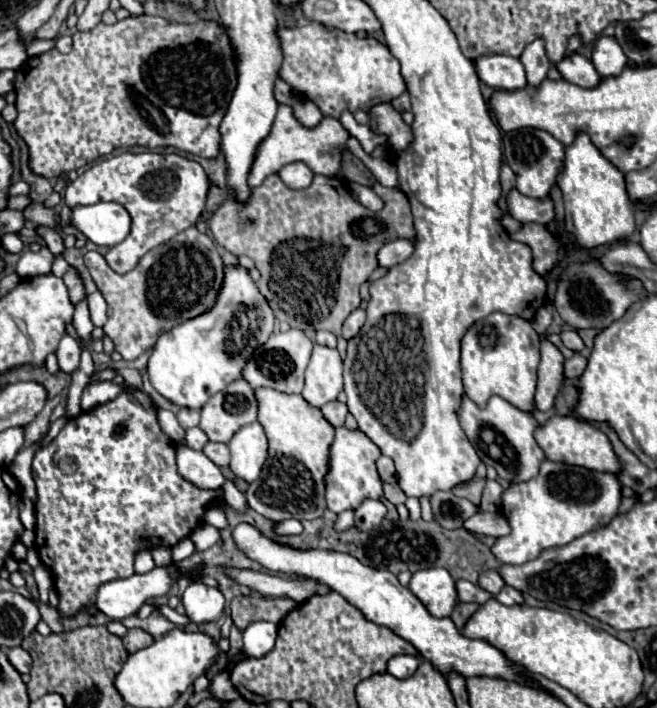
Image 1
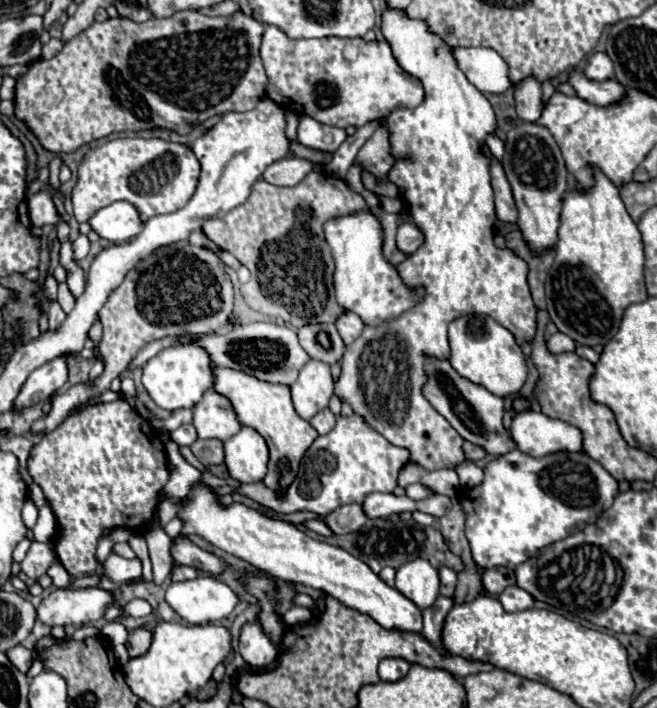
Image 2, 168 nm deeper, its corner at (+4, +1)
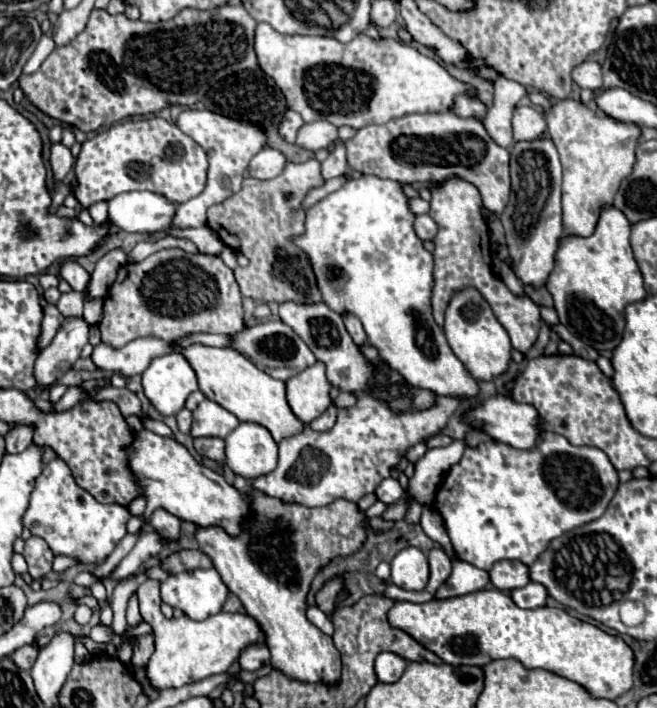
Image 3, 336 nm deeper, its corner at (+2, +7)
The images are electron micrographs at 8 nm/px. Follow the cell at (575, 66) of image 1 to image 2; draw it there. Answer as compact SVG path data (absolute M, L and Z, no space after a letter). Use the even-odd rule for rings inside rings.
M572 71L568 83L576 89L578 97L596 107L610 107L626 97L626 89L620 87L620 83L616 83L614 79L608 79L604 83L592 83L590 79L584 79L582 73Z

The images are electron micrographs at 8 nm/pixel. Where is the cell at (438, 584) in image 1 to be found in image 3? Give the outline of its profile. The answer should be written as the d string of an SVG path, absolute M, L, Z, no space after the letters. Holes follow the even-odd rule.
M402 549L392 559L392 583L406 591L426 589L430 577L428 557L420 549Z

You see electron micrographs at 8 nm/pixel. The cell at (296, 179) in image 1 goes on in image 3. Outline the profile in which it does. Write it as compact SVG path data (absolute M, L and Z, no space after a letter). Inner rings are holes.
M264 147L252 161L250 161L250 175L256 179L274 179L278 177L278 173L282 173L282 169L286 167L288 159L272 147Z

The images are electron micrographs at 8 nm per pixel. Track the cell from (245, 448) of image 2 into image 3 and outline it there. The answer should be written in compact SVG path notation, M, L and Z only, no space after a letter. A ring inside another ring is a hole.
M240 423L226 437L226 465L252 481L270 473L278 461L278 445L258 423Z

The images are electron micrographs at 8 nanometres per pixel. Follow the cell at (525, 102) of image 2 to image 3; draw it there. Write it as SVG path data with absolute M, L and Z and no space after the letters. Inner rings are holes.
M516 107L512 127L514 127L514 141L536 139L544 133L546 119L540 111L536 111L532 107Z

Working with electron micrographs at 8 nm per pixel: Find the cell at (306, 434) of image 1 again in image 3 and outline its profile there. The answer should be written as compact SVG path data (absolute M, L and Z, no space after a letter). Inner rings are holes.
M192 345L188 349L174 347L174 351L182 353L190 361L192 369L196 371L200 391L208 399L220 403L224 409L234 413L240 421L252 421L266 427L276 443L284 441L286 437L294 437L302 433L304 423L292 413L286 401L286 383L260 371L256 365L244 359L238 351L228 349L228 347L216 349L216 347L206 347L206 345Z

